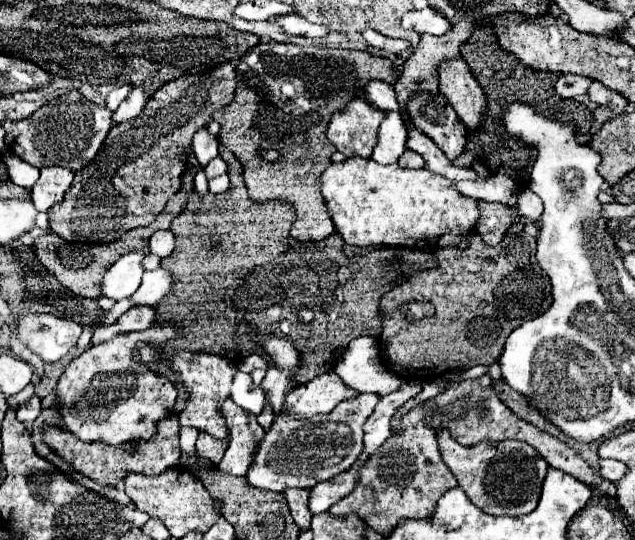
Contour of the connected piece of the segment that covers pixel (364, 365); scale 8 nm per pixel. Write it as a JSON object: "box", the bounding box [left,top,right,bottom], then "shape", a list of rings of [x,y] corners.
{"box":[335,335,401,393],"shape":[[[361,335],[347,345],[341,357],[341,365],[337,365],[335,371],[345,385],[359,393],[393,393],[393,389],[401,385],[401,379],[397,379],[395,373],[391,373],[389,369],[385,369],[379,351],[381,349],[375,337]]]}

